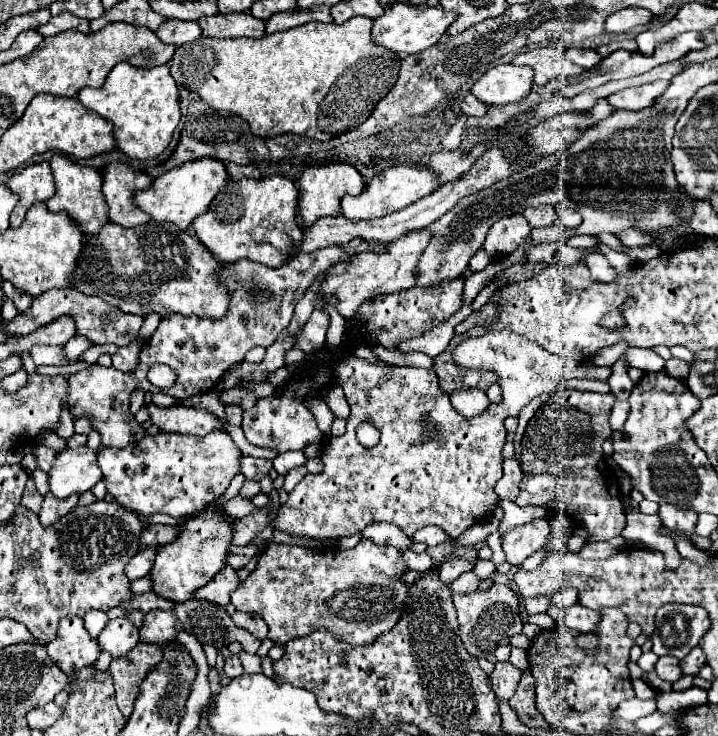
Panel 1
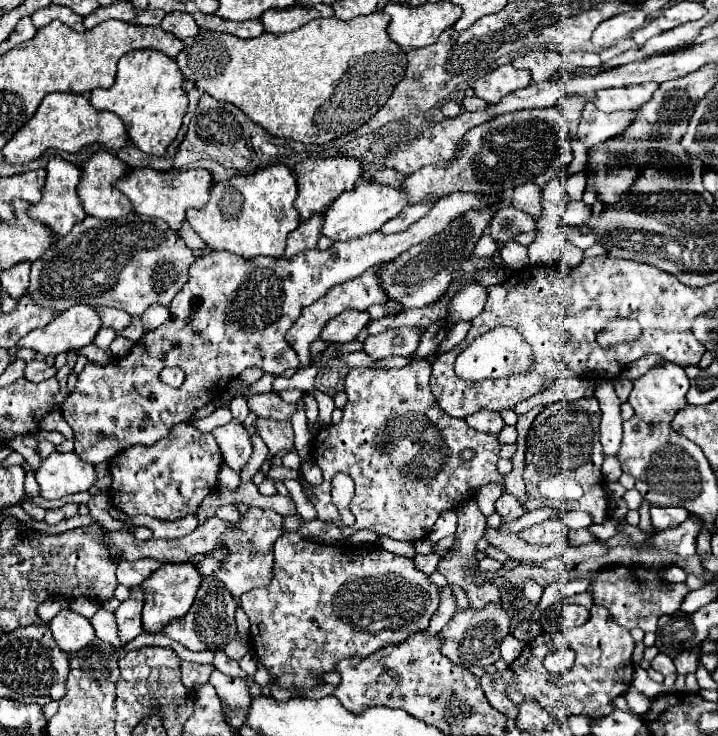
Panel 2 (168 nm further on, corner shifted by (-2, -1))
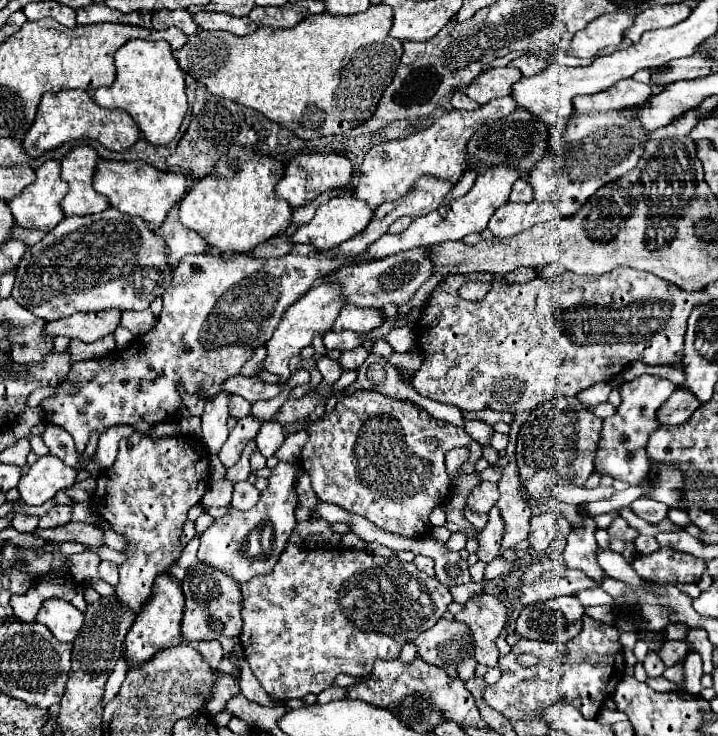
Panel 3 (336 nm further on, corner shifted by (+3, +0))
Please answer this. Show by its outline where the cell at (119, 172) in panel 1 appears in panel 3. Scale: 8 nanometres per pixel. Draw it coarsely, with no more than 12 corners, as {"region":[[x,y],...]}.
{"region":[[89,145],[61,161],[69,193],[65,215],[91,215],[109,207],[93,191],[99,153]]}

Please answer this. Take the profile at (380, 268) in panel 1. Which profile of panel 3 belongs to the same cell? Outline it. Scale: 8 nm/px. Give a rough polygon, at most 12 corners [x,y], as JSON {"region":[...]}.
{"region":[[339,283],[293,303],[265,343],[263,367],[291,377],[289,361],[325,335],[343,299]]}

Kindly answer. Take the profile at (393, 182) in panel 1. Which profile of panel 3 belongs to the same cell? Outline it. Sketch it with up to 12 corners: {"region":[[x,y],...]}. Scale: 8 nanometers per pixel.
{"region":[[333,197],[291,241],[327,251],[359,235],[373,215],[361,199]]}

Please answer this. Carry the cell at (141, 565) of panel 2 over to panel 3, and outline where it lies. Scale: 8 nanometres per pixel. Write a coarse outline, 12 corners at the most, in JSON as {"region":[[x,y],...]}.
{"region":[[111,561],[99,563],[101,579],[117,585],[119,565]]}

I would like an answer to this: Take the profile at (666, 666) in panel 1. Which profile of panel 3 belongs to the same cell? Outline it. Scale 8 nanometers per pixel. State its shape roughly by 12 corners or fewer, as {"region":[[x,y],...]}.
{"region":[[649,651],[643,667],[649,677],[659,677],[665,671],[661,657]]}

